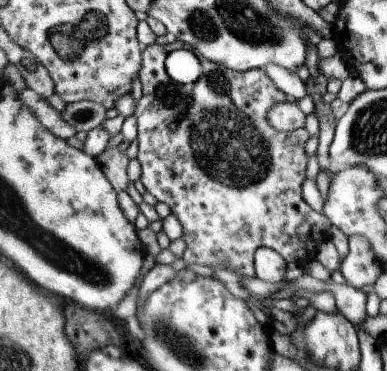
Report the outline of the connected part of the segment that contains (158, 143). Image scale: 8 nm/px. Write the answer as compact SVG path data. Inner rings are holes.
M171 39L171 40L170 40L170 42L169 42L169 43L167 43L167 44L163 44L163 45L156 45L156 44L153 44L153 45L151 45L151 47L146 47L146 48L145 48L145 49L144 49L144 52L143 52L143 67L142 67L142 71L141 71L141 73L140 73L140 74L139 74L139 79L140 79L140 83L141 83L141 84L142 84L142 89L143 89L143 94L142 94L142 96L141 96L141 98L140 98L140 100L139 100L139 101L138 101L138 106L137 106L137 107L136 107L136 110L135 110L135 113L133 113L133 115L135 115L135 117L137 117L137 125L136 125L136 127L137 127L137 139L136 139L136 140L137 140L137 153L136 153L136 157L135 157L135 159L136 159L136 160L137 160L137 162L138 162L138 164L139 164L139 165L140 165L140 178L139 178L139 181L140 181L140 182L141 182L141 183L142 183L142 185L143 185L143 186L144 186L144 189L145 189L145 190L146 190L146 191L147 191L147 192L149 192L149 193L150 193L150 194L151 194L151 195L152 195L152 196L153 196L153 197L154 197L154 198L155 198L155 199L156 199L156 200L157 200L157 201L159 201L159 202L165 202L165 203L167 203L167 205L169 205L169 207L171 207L171 209L172 209L172 212L173 212L173 213L174 213L174 214L175 214L175 215L176 215L176 216L177 216L177 219L179 219L179 221L180 221L180 222L181 222L181 225L182 225L182 226L183 226L183 229L184 229L184 234L183 234L183 237L182 237L182 239L183 239L183 240L184 240L184 242L185 242L185 244L186 244L186 249L185 249L185 253L184 253L184 255L183 255L183 258L184 258L184 261L185 261L185 262L186 262L186 263L187 263L187 264L191 264L191 263L198 263L198 264L201 264L201 265L207 265L207 266L210 266L210 267L211 267L211 268L214 268L214 267L219 267L219 269L225 269L225 268L228 268L228 267L231 267L231 269L235 269L235 271L237 271L237 273L240 273L240 274L241 274L241 275L242 275L242 276L244 276L244 277L255 277L255 276L256 276L256 267L255 267L255 255L256 255L256 251L257 251L257 250L258 250L258 249L261 249L261 248L273 248L273 249L275 249L275 251L278 251L278 252L279 252L279 253L280 253L280 254L281 254L281 255L282 255L282 256L283 256L283 259L285 259L285 262L287 262L287 263L290 263L290 262L296 262L296 261L297 261L297 260L298 260L298 259L301 259L301 258L303 258L303 257L304 257L304 256L305 256L305 255L306 255L306 256L307 256L307 257L310 257L310 258L311 258L311 257L312 257L312 256L317 256L317 253L318 253L318 248L319 248L319 247L320 247L320 245L321 245L321 244L322 244L322 243L323 243L323 242L324 242L324 241L327 241L327 240L329 240L329 239L330 239L330 238L329 238L329 232L328 232L328 231L329 231L329 229L331 229L331 224L332 224L332 223L331 223L331 220L330 220L330 219L329 219L329 218L328 218L328 217L327 217L327 216L326 216L326 215L325 215L325 214L324 214L324 213L323 213L323 214L320 214L320 213L317 213L317 211L315 211L315 209L313 209L313 207L311 207L311 206L310 206L310 205L309 205L309 203L307 203L307 201L305 201L305 199L303 199L303 195L301 195L301 187L303 187L303 182L304 182L304 181L305 181L305 180L306 180L306 179L307 179L307 178L308 178L308 165L309 165L309 162L310 162L310 157L309 157L309 155L307 155L307 150L306 150L306 145L307 145L307 142L308 142L308 141L309 141L309 138L310 138L310 137L309 137L309 131L307 131L307 129L305 129L305 128L301 128L301 129L298 129L298 130L295 130L295 131L292 131L292 132L283 132L283 131L279 131L279 130L278 130L278 129L275 129L275 127L273 127L273 125L271 125L271 123L269 123L269 114L270 114L270 113L271 113L271 109L273 109L273 107L275 107L275 105L276 105L276 104L279 104L279 103L284 103L284 102L286 102L286 101L285 101L285 94L286 94L286 93L285 93L285 92L284 92L284 91L281 91L281 90L280 90L280 89L279 89L279 88L278 88L278 87L277 87L277 86L276 86L276 85L275 85L275 83L273 83L273 81L271 81L271 78L270 78L270 77L269 77L269 76L268 76L268 75L267 75L267 72L266 72L266 69L255 69L255 70L249 70L249 71L246 71L246 72L240 72L240 71L233 71L233 70L232 70L232 69L229 69L229 68L226 68L226 67L225 67L225 66L222 66L222 65L219 65L219 64L218 64L218 63L217 63L217 62L213 62L213 61L211 61L211 60L210 60L210 59L207 59L207 58L205 58L205 57L203 57L203 56L201 56L201 55L200 55L200 54L199 54L199 53L197 53L197 51L194 51L194 50L195 50L195 49L193 49L193 48L191 48L191 47L187 47L187 48L189 48L189 49L190 49L190 50L192 50L192 51L193 51L193 52L195 52L195 55L196 55L196 54L197 54L197 56L198 56L198 57L200 57L200 60L201 60L201 61L200 61L200 62L199 62L199 63L202 63L202 65L201 65L201 71L203 71L203 75L201 75L201 77L199 77L199 79L198 79L198 80L197 80L197 81L195 81L195 83L190 83L190 84L182 84L182 83L179 83L179 82L177 82L177 81L175 81L175 80L174 80L174 79L173 79L173 78L172 78L172 77L171 77L171 76L170 76L170 75L169 75L169 72L168 72L168 71L167 71L167 68L166 68L166 64L165 64L165 57L166 57L166 56L168 56L168 55L169 55L169 54L170 54L170 53L173 53L173 52L174 52L174 51L177 51L177 50L180 50L180 49L183 49L183 48L184 48L184 47L185 47L185 45L184 45L184 43L183 43L183 42L181 42L181 41L178 41L178 40L173 40L173 39ZM293 209L305 209L305 211L303 211L303 213L297 213L297 215L299 215L299 217L303 217L303 219L293 219ZM287 225L293 225L293 229L295 229L295 233L293 233L293 241L291 241L291 245L289 245L289 243L287 243Z

